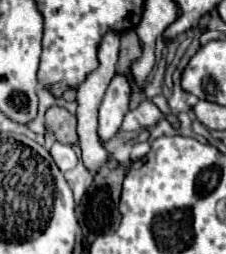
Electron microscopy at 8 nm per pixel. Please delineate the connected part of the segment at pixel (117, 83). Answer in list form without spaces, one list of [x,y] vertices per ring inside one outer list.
[[[114,75],[110,81],[104,99],[98,109],[98,135],[100,141],[110,139],[122,125],[124,115],[128,113],[128,103],[130,103],[130,79],[126,75]]]

